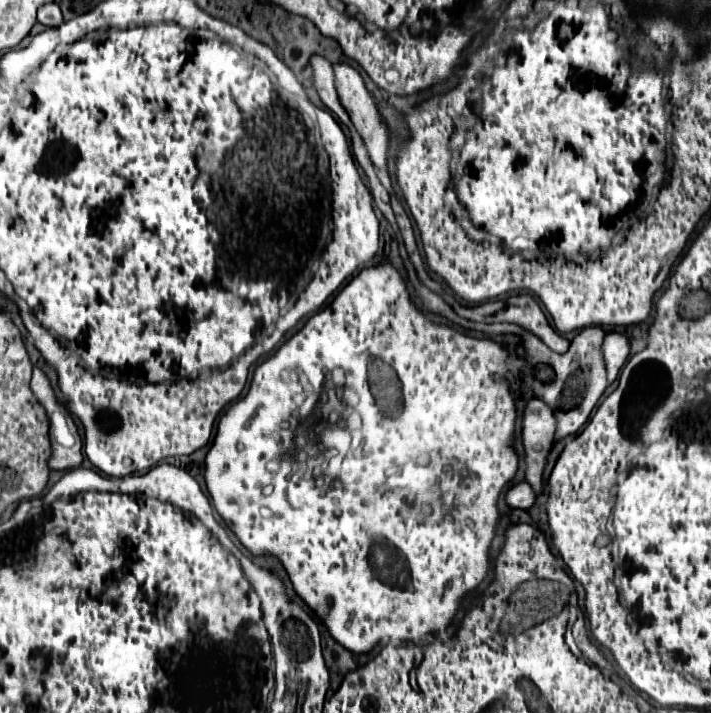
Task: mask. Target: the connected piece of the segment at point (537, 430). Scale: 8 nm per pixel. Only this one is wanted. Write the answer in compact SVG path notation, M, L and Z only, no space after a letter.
M529 400L521 414L521 442L525 450L525 480L539 494L543 466L553 446L555 416L541 400Z

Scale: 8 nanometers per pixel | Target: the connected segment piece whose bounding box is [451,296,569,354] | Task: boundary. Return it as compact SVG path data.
M515 296L509 298L507 302L487 302L475 308L465 308L459 304L451 304L455 312L467 320L473 322L485 322L485 324L495 324L495 322L507 322L515 324L531 334L535 334L543 344L547 344L551 350L563 354L569 348L569 340L559 336L547 322L545 314L541 312L539 304L531 296Z

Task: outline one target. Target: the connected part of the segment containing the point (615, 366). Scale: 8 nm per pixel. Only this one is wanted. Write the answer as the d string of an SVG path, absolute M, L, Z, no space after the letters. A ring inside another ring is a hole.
M607 334L603 340L603 358L605 358L605 368L607 368L607 382L611 384L621 366L625 364L629 356L629 340L621 334Z

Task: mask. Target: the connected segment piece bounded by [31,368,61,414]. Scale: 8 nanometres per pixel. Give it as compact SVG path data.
M39 368L33 370L31 390L33 390L35 398L41 402L41 406L47 410L47 414L49 414L51 410L59 410L59 408L61 408L61 406L57 404L55 396L53 396L53 390L51 390L51 386L49 386L49 380L45 378L45 374L43 374Z

